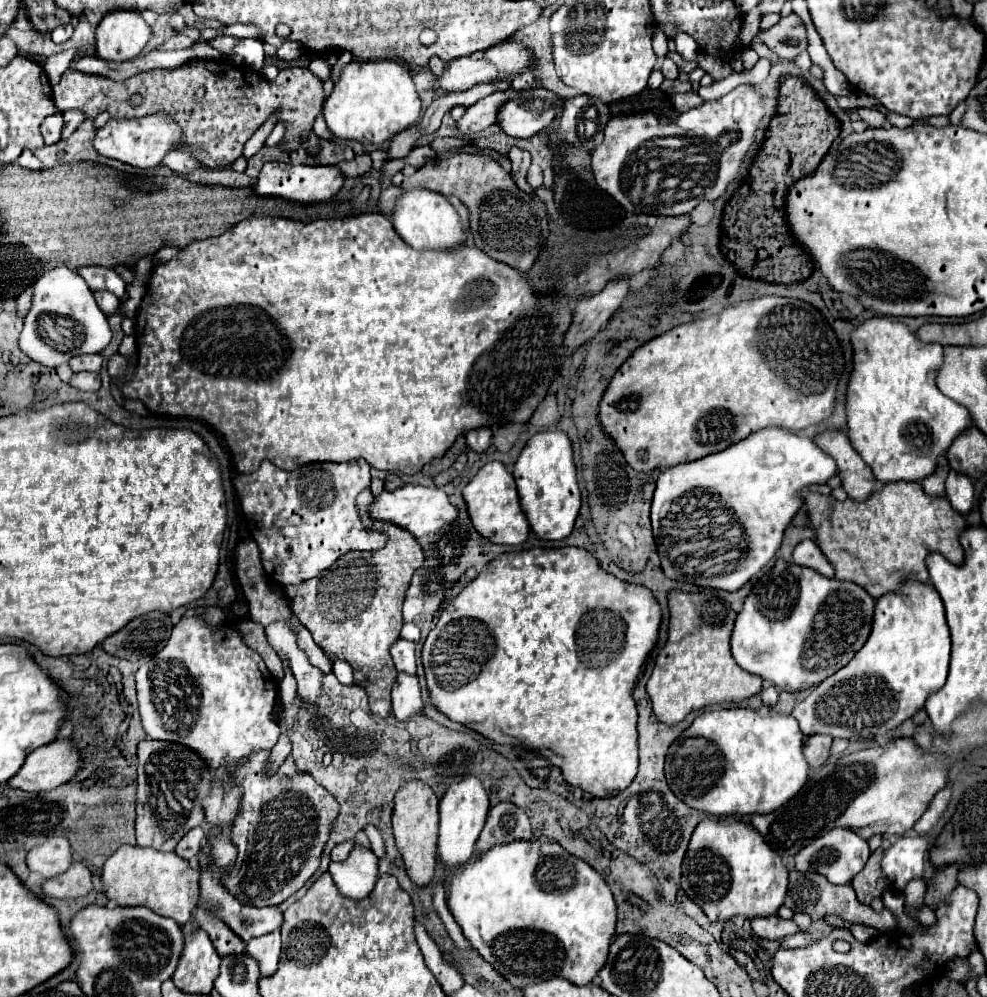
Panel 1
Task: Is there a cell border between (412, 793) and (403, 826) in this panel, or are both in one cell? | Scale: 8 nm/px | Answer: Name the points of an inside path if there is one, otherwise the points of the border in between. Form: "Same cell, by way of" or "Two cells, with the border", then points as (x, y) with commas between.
Same cell, by way of (413, 811)

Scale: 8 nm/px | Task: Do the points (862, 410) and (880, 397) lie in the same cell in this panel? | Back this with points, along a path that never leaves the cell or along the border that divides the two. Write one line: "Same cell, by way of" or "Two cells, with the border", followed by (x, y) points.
Same cell, by way of (870, 400)

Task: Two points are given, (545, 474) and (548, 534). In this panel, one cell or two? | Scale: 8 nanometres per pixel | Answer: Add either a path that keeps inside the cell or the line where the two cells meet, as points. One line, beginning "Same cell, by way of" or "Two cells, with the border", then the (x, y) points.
Same cell, by way of (559, 516), (564, 527)

